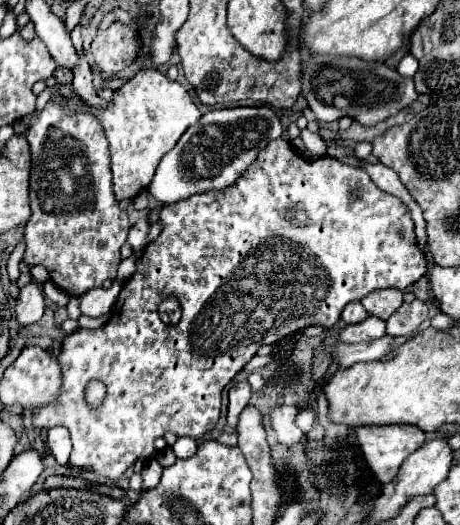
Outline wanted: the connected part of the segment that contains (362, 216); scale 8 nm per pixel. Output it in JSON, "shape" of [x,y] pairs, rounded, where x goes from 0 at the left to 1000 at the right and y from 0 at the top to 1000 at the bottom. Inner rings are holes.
{"shape":[[[604,261],[578,276],[557,299],[557,307],[526,330],[526,341],[517,341],[504,356],[491,356],[483,364],[448,364],[448,368],[426,368],[413,379],[396,379],[387,387],[361,390],[348,402],[348,425],[352,425],[352,444],[339,459],[322,463],[309,490],[296,497],[296,520],[265,543],[265,554],[248,577],[248,589],[239,592],[239,604],[230,619],[213,627],[165,627],[161,634],[143,638],[135,650],[135,669],[122,680],[130,707],[135,707],[135,741],[130,752],[122,756],[117,768],[83,775],[70,787],[70,802],[78,817],[109,817],[117,810],[135,810],[152,821],[157,832],[157,867],[152,867],[152,886],[157,890],[183,890],[183,893],[204,893],[213,905],[230,912],[252,912],[261,909],[283,886],[291,886],[296,874],[322,874],[330,867],[330,844],[339,832],[352,832],[357,825],[374,821],[387,832],[409,829],[417,836],[439,836],[448,825],[465,817],[474,806],[478,790],[478,752],[483,741],[504,726],[504,718],[539,691],[557,669],[570,657],[591,657],[643,630],[657,630],[661,623],[691,619],[704,627],[717,627],[735,608],[743,589],[765,577],[783,573],[796,566],[804,554],[817,550],[887,550],[896,539],[904,539],[917,524],[926,524],[926,490],[904,467],[904,448],[900,448],[900,421],[891,417],[891,398],[857,371],[822,360],[804,333],[787,318],[765,318],[752,310],[739,310],[722,299],[696,299],[687,307],[643,291],[630,269]],[[378,566],[396,589],[396,608],[387,623],[370,623],[352,615],[343,604],[343,581],[352,570]],[[191,726],[222,726],[230,733],[230,756],[217,775],[196,775],[187,771],[183,745]]]}

